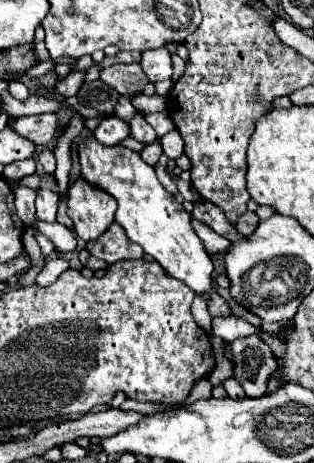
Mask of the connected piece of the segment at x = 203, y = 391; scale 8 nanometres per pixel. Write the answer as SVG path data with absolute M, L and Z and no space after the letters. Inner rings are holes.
M199 379L197 383L195 383L195 387L191 389L191 393L189 393L189 397L181 403L181 405L173 405L173 407L183 407L183 405L187 405L187 403L193 403L195 399L209 399L211 397L211 389L213 389L213 385L209 383L209 379Z

